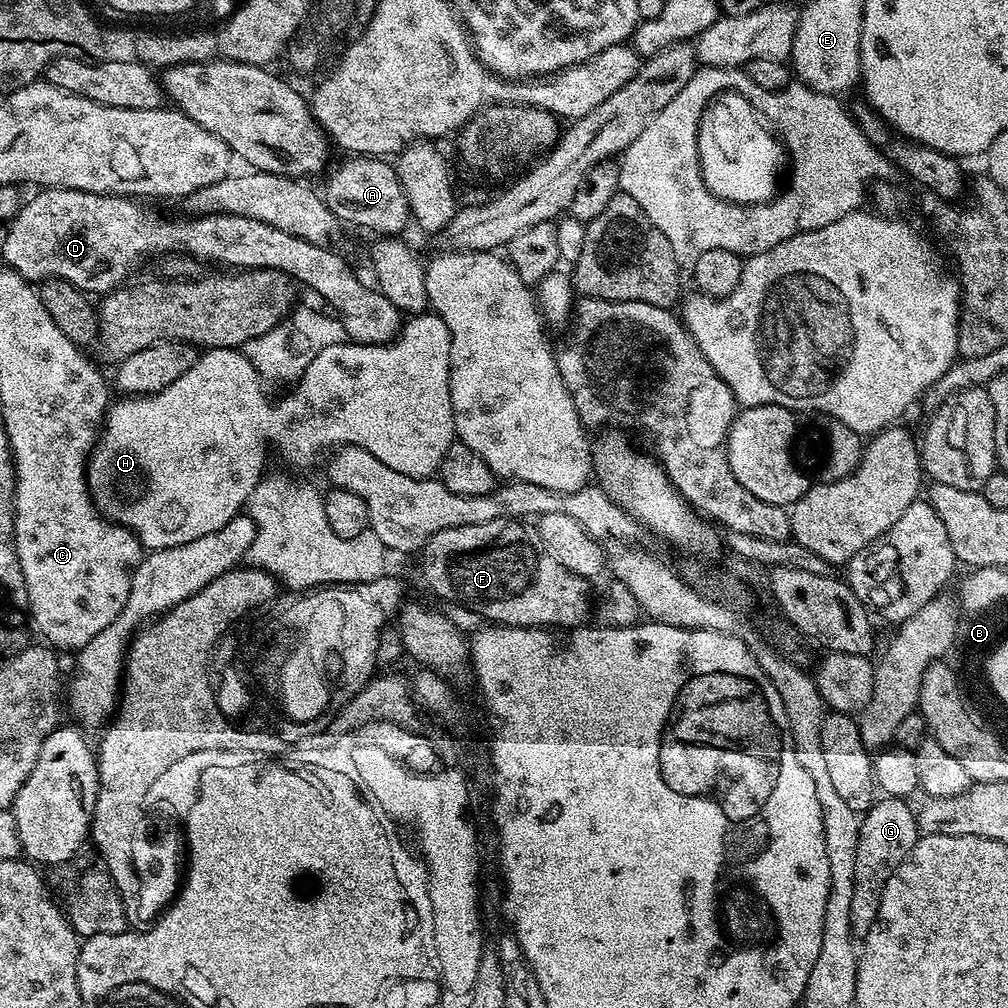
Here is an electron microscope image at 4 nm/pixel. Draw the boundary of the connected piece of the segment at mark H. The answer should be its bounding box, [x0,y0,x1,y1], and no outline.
[86,310,456,550]

